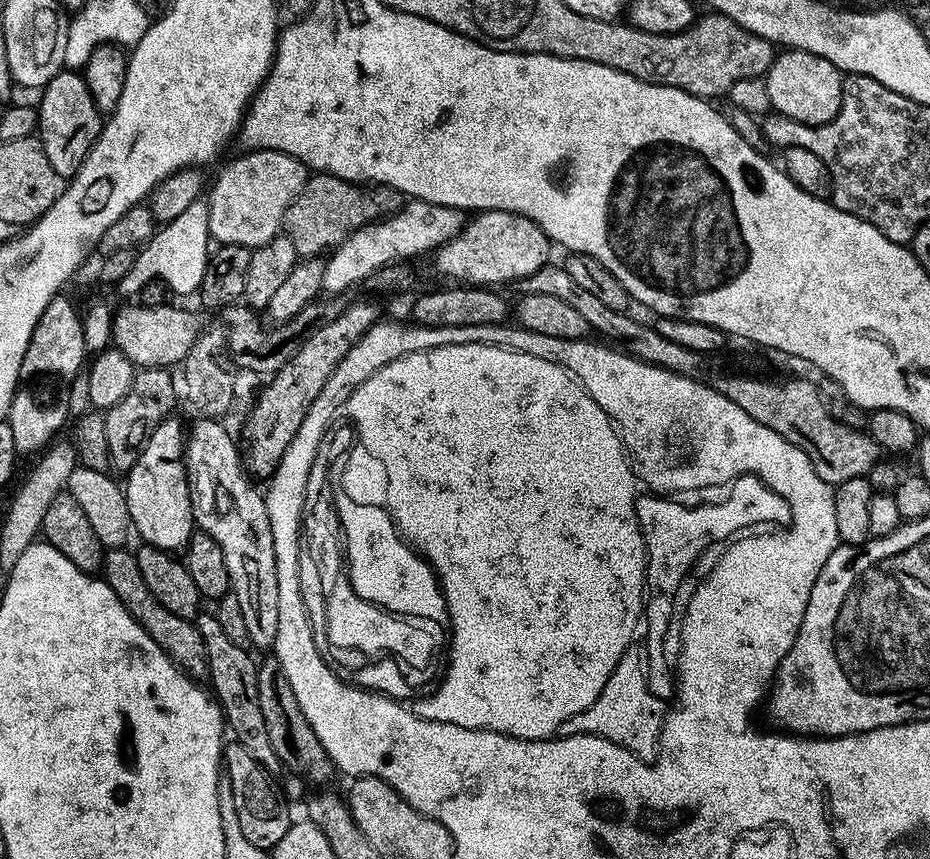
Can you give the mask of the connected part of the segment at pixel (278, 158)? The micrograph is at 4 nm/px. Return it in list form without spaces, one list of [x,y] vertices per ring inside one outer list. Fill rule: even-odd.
[[[257,148],[243,154],[217,174],[212,193],[207,193],[208,234],[217,245],[237,244],[254,249],[281,231],[286,210],[298,198],[310,172],[301,160],[278,150]]]

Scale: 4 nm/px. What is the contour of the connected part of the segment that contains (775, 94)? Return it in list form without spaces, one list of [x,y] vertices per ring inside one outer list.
[[[801,48],[784,50],[773,59],[762,79],[766,94],[770,94],[773,113],[803,124],[825,124],[838,114],[844,101],[845,73],[818,54],[803,52]]]

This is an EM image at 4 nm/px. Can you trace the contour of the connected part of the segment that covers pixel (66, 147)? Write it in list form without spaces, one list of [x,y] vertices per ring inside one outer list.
[[[61,70],[54,74],[39,96],[40,145],[42,150],[46,150],[46,159],[50,162],[50,166],[54,166],[57,174],[62,178],[71,178],[80,169],[82,162],[90,154],[94,142],[100,136],[102,114],[94,106],[90,90],[86,90],[83,75],[76,70]]]

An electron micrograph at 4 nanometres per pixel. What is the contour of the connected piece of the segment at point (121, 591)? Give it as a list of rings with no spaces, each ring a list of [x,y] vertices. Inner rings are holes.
[[[127,547],[109,548],[104,554],[104,567],[102,578],[118,594],[118,602],[126,606],[129,614],[139,622],[142,630],[158,642],[158,646],[168,655],[187,676],[204,678],[208,675],[208,659],[206,658],[206,646],[202,642],[202,634],[196,629],[193,621],[186,618],[178,618],[178,614],[170,614],[154,594],[150,594],[150,586],[142,578],[142,570],[138,570],[135,551]],[[201,676],[201,677],[200,677]]]

